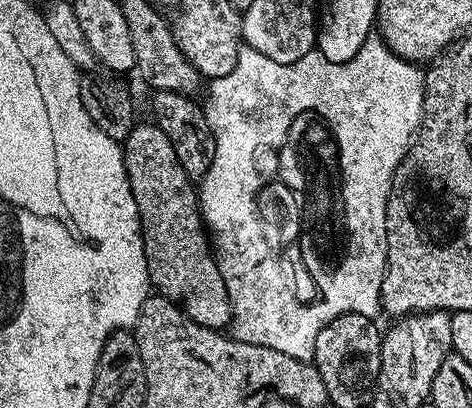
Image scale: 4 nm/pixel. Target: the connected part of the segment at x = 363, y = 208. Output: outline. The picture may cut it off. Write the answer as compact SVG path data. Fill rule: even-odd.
M372 36L365 40L365 44L361 44L361 52L357 52L357 56L353 56L353 60L348 62L330 62L325 60L325 56L318 52L312 52L301 56L301 60L290 62L289 64L275 64L277 60L267 62L269 56L259 58L261 52L244 48L239 51L237 56L237 65L233 67L233 72L229 72L229 76L221 76L214 79L210 83L211 86L211 104L207 110L205 108L205 117L210 125L211 133L215 135L215 155L213 156L213 164L209 168L209 172L201 179L201 185L197 190L197 201L201 211L201 218L208 227L212 229L216 226L235 226L235 218L239 216L247 216L247 222L265 222L265 212L263 212L263 197L265 197L265 190L259 187L259 174L272 174L271 166L279 166L279 155L271 154L271 150L267 150L267 146L271 146L271 138L275 138L275 134L279 134L279 110L271 110L271 98L363 98L363 138L399 138L402 144L399 146L363 146L363 150L367 150L367 158L363 158L363 174L359 174L359 170L355 170L355 174L342 174L341 181L345 187L345 200L347 202L347 210L349 212L349 254L341 266L341 270L337 270L335 278L325 286L327 290L328 299L323 301L323 304L317 306L301 306L295 298L295 288L293 288L293 280L289 280L287 272L283 270L283 258L278 258L275 250L269 244L269 237L263 241L263 282L256 284L241 283L241 280L233 280L231 278L231 264L225 264L225 259L220 257L218 259L219 271L223 273L225 280L225 288L231 297L231 311L233 313L233 330L237 335L239 341L248 342L249 344L257 344L265 348L273 348L277 352L285 352L285 356L293 356L299 361L310 362L315 356L315 341L317 340L317 332L321 332L321 328L325 328L325 324L329 324L329 320L333 320L338 314L360 314L366 318L374 319L375 313L380 313L381 299L379 296L379 289L383 283L383 273L387 270L387 197L391 191L391 181L397 172L397 168L401 164L401 160L407 155L408 144L415 139L415 134L419 130L419 124L423 121L423 84L425 81L425 74L422 69L418 70L414 61L408 60L405 57L400 57L391 47L384 41L382 37Z

